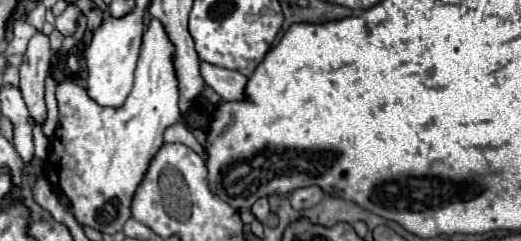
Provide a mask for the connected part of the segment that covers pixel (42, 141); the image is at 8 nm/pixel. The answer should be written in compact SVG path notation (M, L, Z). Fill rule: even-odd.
M33 122L33 134L35 134L35 146L37 146L37 158L41 160L47 160L47 154L49 154L49 146L51 146L51 140L43 134L43 130Z

